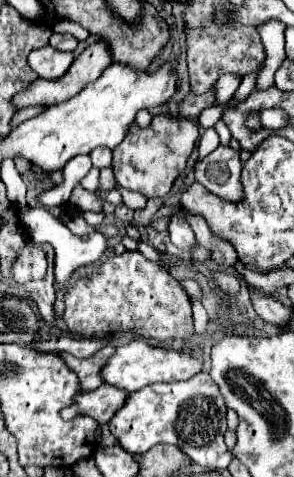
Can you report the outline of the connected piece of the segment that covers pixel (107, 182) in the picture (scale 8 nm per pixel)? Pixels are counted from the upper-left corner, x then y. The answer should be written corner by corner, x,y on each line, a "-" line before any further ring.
108,166
108,168
102,168
100,170
100,188
102,190
110,190
110,188
114,188
116,186
116,180
114,180
114,172
112,172
112,168

